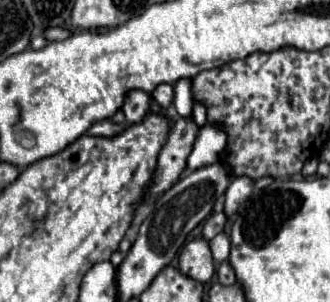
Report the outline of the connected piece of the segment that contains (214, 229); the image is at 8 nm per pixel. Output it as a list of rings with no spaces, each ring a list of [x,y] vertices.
[[[214,212],[212,216],[208,216],[206,222],[204,222],[204,228],[202,228],[202,238],[204,240],[212,240],[216,234],[222,232],[224,222],[226,222],[224,212]]]

